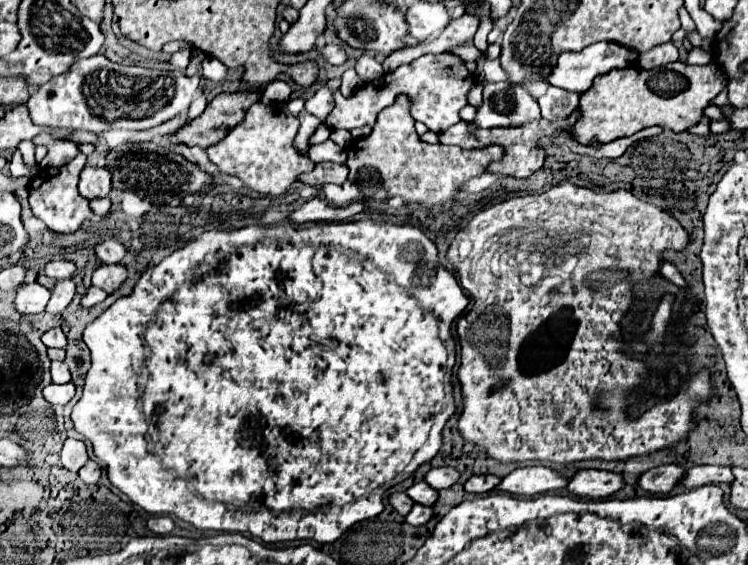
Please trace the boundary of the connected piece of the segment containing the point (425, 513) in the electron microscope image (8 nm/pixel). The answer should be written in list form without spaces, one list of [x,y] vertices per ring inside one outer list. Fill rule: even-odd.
[[[414,504],[410,514],[406,516],[406,522],[412,526],[422,526],[422,524],[428,524],[430,518],[432,518],[432,508],[422,506],[422,504]]]

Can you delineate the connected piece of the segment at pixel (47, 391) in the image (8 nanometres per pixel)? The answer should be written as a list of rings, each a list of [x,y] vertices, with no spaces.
[[[68,382],[68,384],[62,384],[62,386],[58,386],[58,384],[50,384],[50,386],[46,386],[44,388],[44,398],[50,402],[50,404],[68,404],[72,398],[74,398],[74,394],[76,394],[76,386],[72,384],[72,382]]]

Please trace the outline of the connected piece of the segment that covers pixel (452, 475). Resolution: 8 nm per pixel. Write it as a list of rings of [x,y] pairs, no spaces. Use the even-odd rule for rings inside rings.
[[[432,468],[428,474],[426,474],[426,482],[436,488],[436,490],[446,490],[446,488],[452,488],[456,482],[460,480],[460,472],[454,470],[454,468]]]

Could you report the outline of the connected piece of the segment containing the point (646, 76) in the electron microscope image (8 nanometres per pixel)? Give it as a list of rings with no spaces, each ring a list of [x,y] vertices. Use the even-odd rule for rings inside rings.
[[[682,62],[666,64],[664,68],[644,70],[636,64],[610,70],[594,78],[590,90],[580,94],[578,112],[580,118],[574,126],[570,126],[570,136],[578,144],[608,144],[612,140],[632,136],[648,126],[662,126],[674,132],[684,132],[690,126],[698,124],[702,118],[702,110],[710,104],[710,100],[726,86],[724,70],[710,62],[708,66],[690,66]]]

